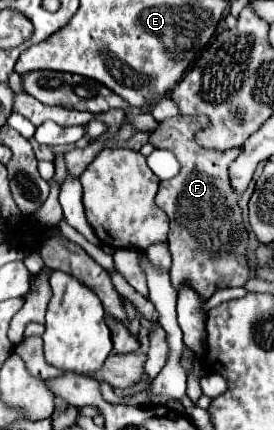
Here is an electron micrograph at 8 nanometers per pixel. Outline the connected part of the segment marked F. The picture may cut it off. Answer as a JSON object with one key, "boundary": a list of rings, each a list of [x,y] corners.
{"boundary":[[[174,116],[160,122],[148,140],[156,148],[174,152],[182,166],[178,176],[160,182],[156,194],[156,204],[170,216],[171,284],[176,292],[190,286],[202,298],[210,298],[218,288],[244,286],[254,276],[248,258],[250,238],[238,206],[242,196],[232,188],[228,174],[230,164],[242,154],[242,146],[220,152],[198,144],[196,134],[208,126],[206,116]]]}

